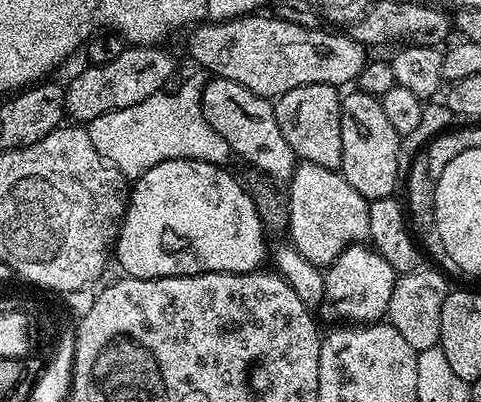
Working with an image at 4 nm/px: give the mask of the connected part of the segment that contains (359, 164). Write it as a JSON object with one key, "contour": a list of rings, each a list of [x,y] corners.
{"contour":[[[358,88],[349,89],[347,93],[340,100],[342,160],[338,172],[346,180],[346,184],[354,188],[354,192],[358,192],[366,199],[393,197],[402,178],[398,168],[402,136],[394,132],[386,112],[382,112],[382,104],[377,95],[367,94]]]}

